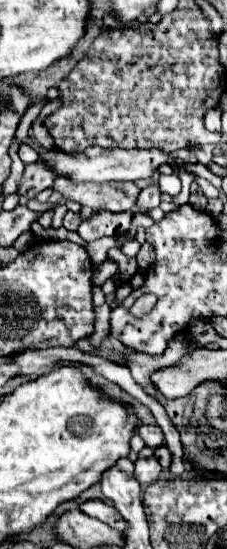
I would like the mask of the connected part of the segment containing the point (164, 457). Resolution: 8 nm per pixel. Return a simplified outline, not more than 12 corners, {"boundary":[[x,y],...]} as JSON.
{"boundary":[[166,445],[154,450],[163,471],[168,471],[171,454]]}

